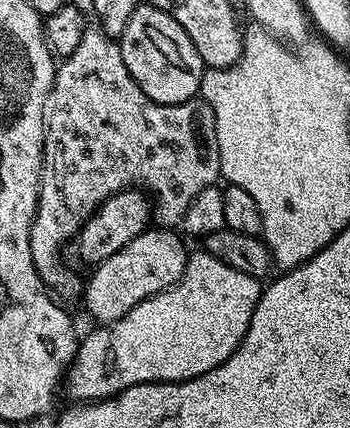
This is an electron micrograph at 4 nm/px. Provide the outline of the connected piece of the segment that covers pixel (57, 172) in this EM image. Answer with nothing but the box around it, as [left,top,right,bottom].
[30,30,222,301]

